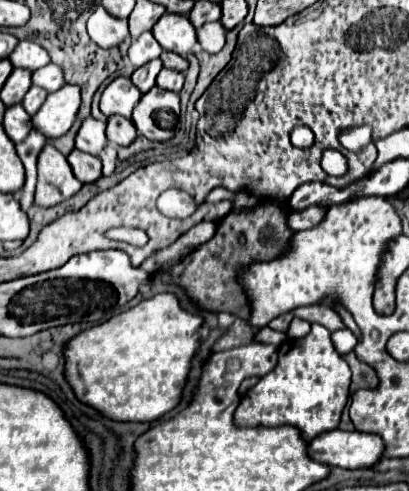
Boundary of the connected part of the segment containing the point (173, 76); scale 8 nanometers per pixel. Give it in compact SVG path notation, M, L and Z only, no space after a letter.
M162 68L162 72L158 74L156 84L164 90L172 90L172 92L180 92L184 86L184 72L174 72L174 70L166 70Z

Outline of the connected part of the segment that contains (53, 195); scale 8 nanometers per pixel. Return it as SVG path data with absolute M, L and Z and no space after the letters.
M46 144L38 156L38 186L36 186L36 204L50 208L82 188L82 182L76 180L72 168L64 154L60 154L52 144Z

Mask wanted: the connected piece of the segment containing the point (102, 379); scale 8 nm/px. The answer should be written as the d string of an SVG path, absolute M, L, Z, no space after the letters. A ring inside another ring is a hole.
M156 294L142 300L134 308L112 316L110 320L92 326L64 344L64 378L74 396L92 406L108 420L116 422L154 422L178 406L182 386L190 370L190 360L198 348L196 330L202 326L202 316L180 308L174 294Z

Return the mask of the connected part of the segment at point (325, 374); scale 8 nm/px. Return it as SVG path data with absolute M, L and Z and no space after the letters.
M313 323L308 335L286 340L278 350L280 356L275 368L246 392L238 412L234 412L234 424L238 424L238 428L292 424L294 428L304 430L302 438L312 434L312 440L322 432L336 430L350 394L350 368L334 350L331 333L324 326Z

